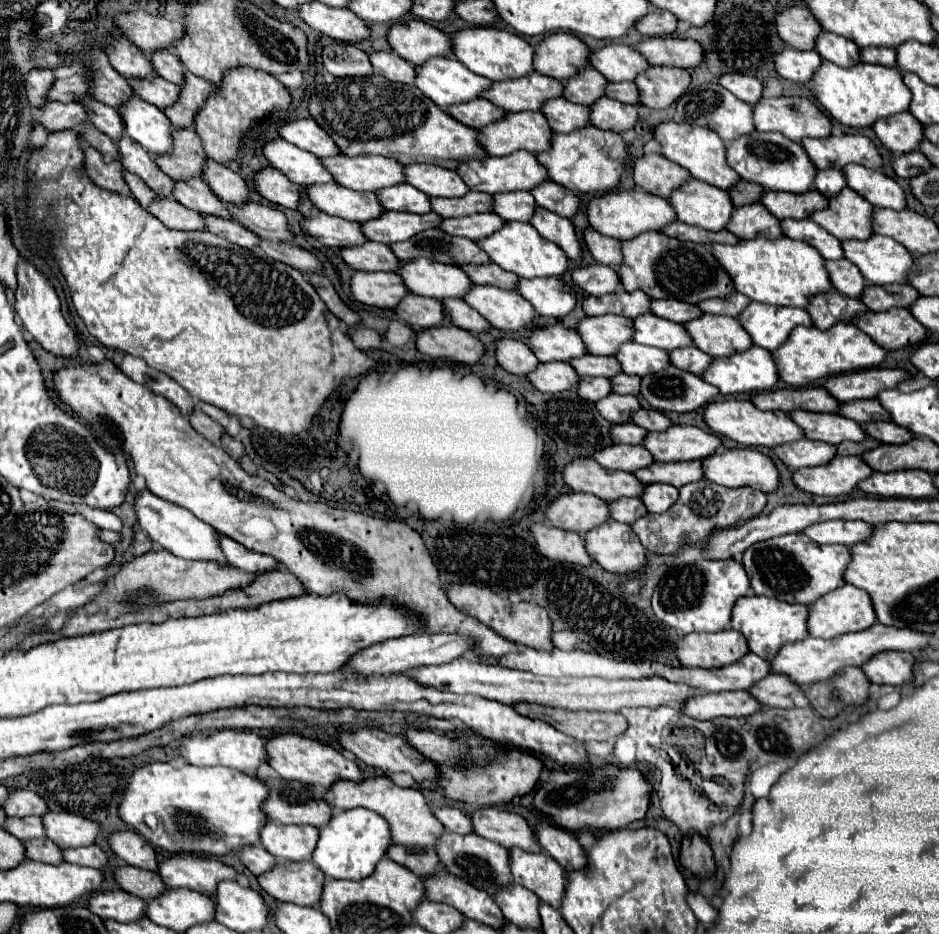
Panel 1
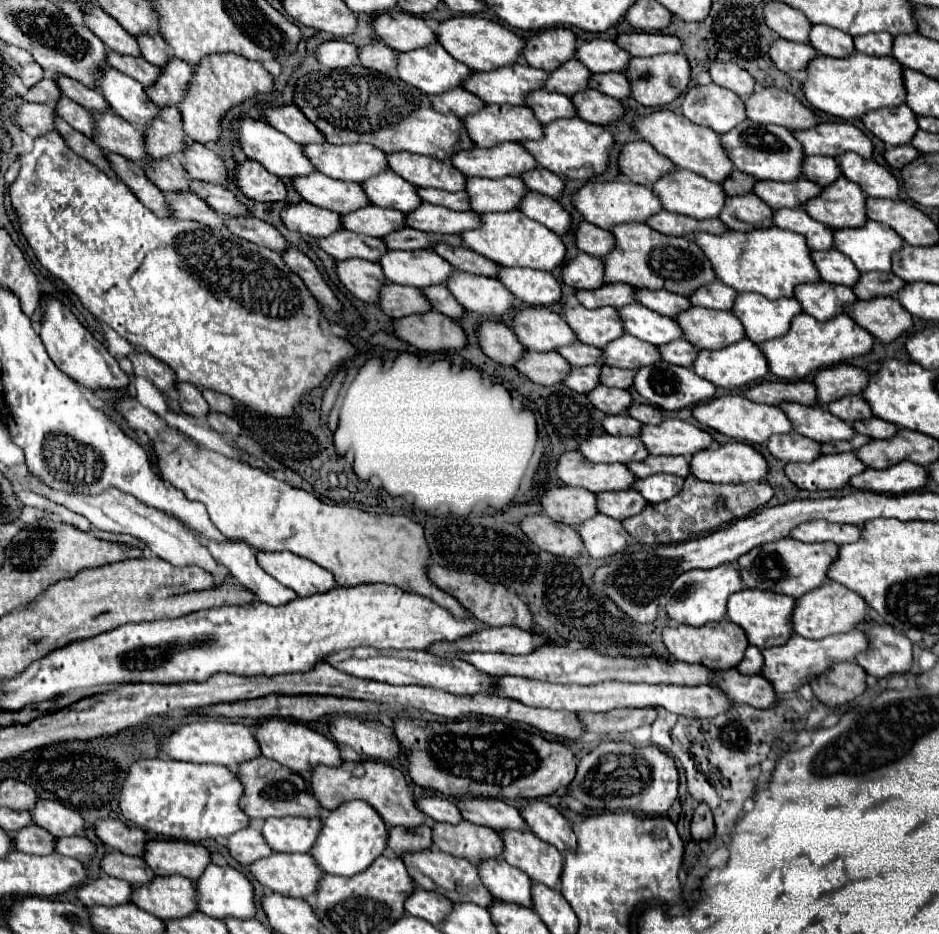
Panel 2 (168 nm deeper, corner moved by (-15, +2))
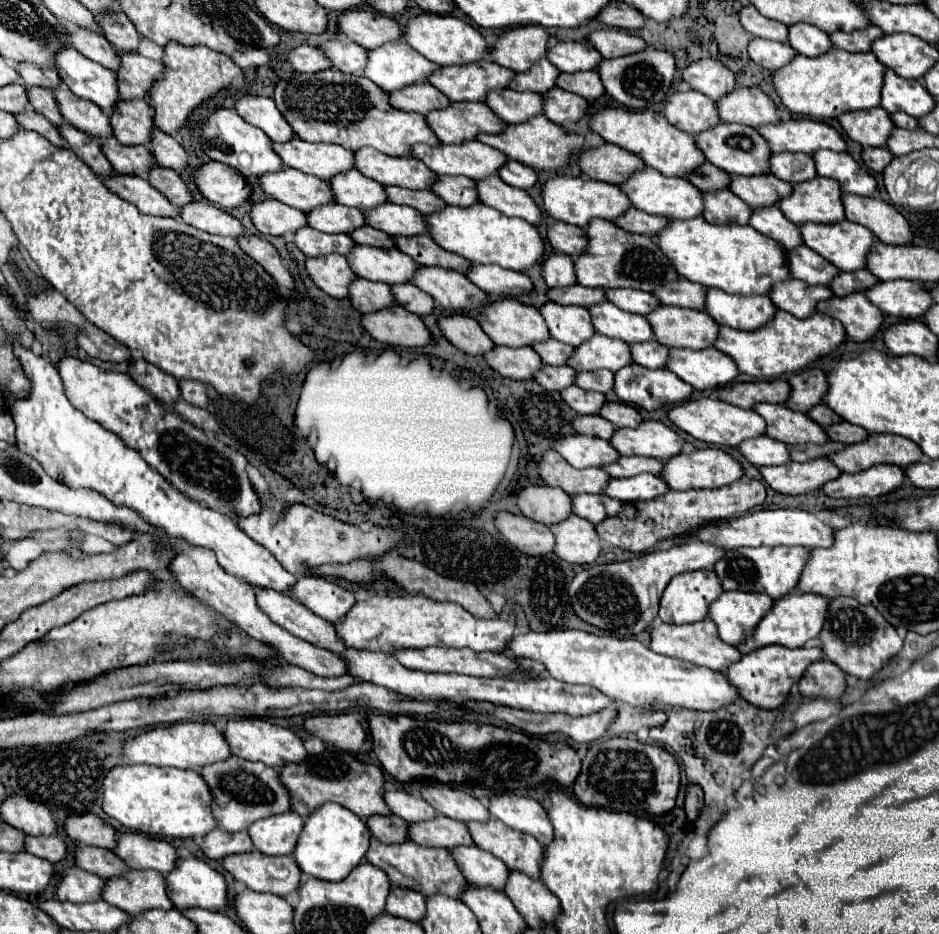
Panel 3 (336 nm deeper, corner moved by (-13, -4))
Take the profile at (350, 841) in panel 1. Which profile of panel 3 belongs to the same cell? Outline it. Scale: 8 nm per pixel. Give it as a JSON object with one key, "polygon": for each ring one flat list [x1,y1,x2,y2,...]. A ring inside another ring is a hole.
{"polygon":[[325,803,305,819,303,831,293,849,293,857,305,875,325,881,341,881,353,867,357,867,365,859,369,837,371,833,363,819,337,803]]}

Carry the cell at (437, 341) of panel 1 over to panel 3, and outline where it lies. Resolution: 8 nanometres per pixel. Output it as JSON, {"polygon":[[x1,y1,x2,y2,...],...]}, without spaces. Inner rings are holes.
{"polygon":[[391,305,363,315,363,327,373,339,387,345,423,347,431,343,429,329,423,325,421,317,409,313,401,305]]}

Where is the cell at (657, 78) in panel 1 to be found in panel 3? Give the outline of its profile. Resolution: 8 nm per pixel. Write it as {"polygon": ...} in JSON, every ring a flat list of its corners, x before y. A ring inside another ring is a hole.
{"polygon":[[647,47,641,53,631,53,617,59,601,59,601,65,597,65,597,73,603,81,605,91,615,101,629,109,649,109,651,105,665,99,675,75,675,59,667,51]]}

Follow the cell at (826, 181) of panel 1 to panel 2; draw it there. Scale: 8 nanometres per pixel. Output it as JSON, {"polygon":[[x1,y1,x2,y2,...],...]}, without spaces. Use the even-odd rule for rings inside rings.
{"polygon":[[825,155,805,157,803,173,809,181,813,181,821,187,827,187,827,185,835,183,837,177,843,177,843,173,839,171,839,161,835,157,825,157]]}

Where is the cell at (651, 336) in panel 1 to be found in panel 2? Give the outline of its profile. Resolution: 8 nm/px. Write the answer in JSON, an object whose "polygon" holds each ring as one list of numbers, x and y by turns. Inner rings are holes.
{"polygon":[[641,303,621,307,619,315,625,323,627,333,631,333,637,339,643,339,647,343,663,345,663,343,671,343,671,341,683,337,683,329,679,327,679,323,675,319,659,315,647,307,643,307]]}

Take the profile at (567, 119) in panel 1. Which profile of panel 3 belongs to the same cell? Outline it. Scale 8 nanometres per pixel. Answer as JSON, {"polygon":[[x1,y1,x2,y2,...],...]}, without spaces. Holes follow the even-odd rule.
{"polygon":[[513,89,489,93,485,105,489,105,505,123,523,123,529,117,543,113,543,97,539,93,519,93]]}

